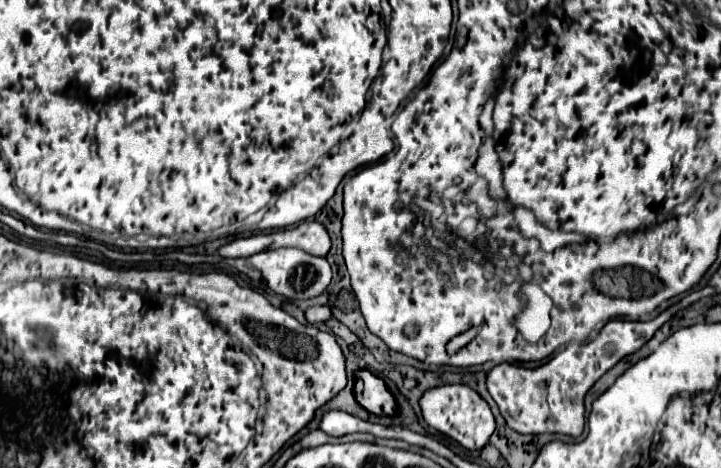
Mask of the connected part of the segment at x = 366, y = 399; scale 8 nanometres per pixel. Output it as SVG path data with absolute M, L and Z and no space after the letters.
M358 370L356 378L362 380L364 384L364 390L356 394L360 406L364 406L368 412L378 416L396 414L396 400L378 376L374 376L370 370Z

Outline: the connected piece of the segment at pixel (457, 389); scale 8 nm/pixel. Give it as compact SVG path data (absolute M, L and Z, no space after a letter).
M446 384L426 390L420 398L420 408L428 426L450 436L468 450L482 450L496 430L496 420L488 402L466 384Z

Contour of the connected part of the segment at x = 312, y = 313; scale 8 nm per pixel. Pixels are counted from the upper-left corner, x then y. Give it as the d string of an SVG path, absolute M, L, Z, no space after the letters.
M310 306L310 308L304 310L304 316L310 324L322 324L328 318L332 318L332 312L330 312L328 306Z

